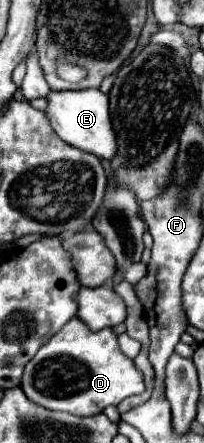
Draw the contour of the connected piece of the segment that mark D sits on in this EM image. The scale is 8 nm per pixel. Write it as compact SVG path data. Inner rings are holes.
M71 318L25 366L21 388L27 398L47 410L93 416L111 404L117 406L121 400L141 394L145 384L143 374L135 368L133 360L121 352L117 334L111 328L91 332L87 326L83 326L83 322L79 322L79 318Z

